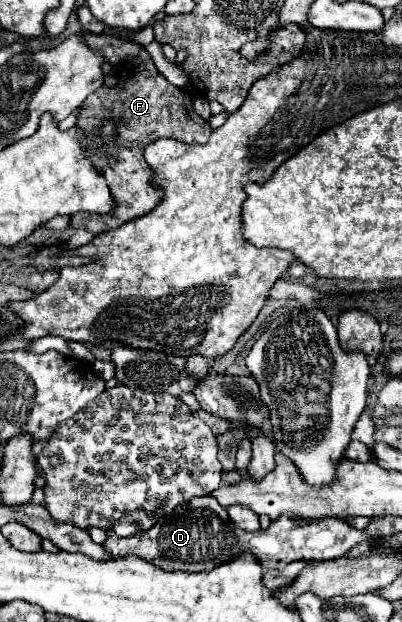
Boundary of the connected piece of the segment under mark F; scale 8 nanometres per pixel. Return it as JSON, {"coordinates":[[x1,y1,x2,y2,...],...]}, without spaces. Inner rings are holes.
{"coordinates":[[144,47,130,61,132,63,126,67,126,77,122,77,114,87,102,85,82,103,78,111,76,127,84,131,84,153,88,155,96,171,108,181,110,193,114,197,114,209,108,215,72,217,70,227,74,229,84,227,90,233,102,233,152,211,160,201,162,191,150,185,152,173,148,163,144,161,144,147,160,137,172,137,190,145,206,143,212,131,208,121,202,121,202,117,194,111,192,97,164,79,164,75,156,69,150,53],[106,121,112,121,116,125,112,143,102,143,102,137,98,137,100,127]]}

